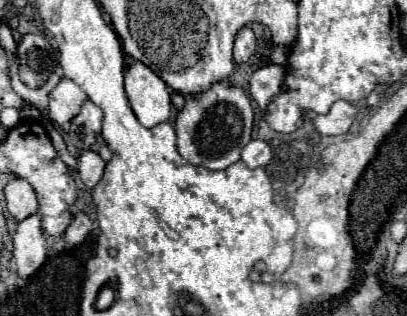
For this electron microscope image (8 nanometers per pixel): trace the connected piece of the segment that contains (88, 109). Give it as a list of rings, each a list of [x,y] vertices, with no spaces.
[[[87,99],[81,113],[71,121],[71,129],[69,129],[79,149],[89,149],[95,143],[97,135],[101,133],[101,121],[103,121],[101,109]]]

